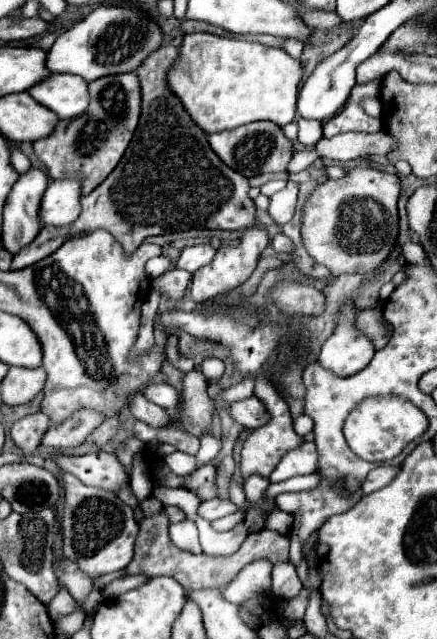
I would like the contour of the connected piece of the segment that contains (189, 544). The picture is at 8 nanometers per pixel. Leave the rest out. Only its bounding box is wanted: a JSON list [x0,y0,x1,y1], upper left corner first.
[169,519,203,553]

